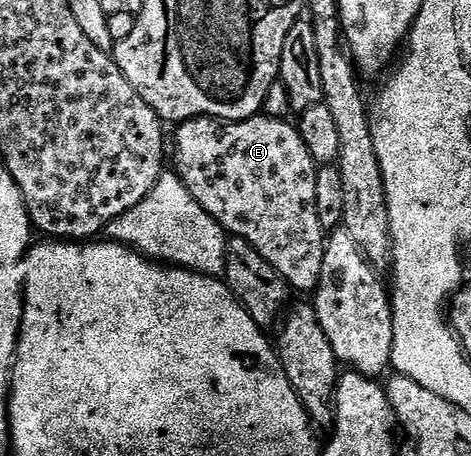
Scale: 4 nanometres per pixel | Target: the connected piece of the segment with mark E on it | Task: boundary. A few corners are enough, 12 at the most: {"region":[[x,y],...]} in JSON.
{"region":[[193,117],[178,178],[291,290],[317,289],[315,165],[281,117]]}

